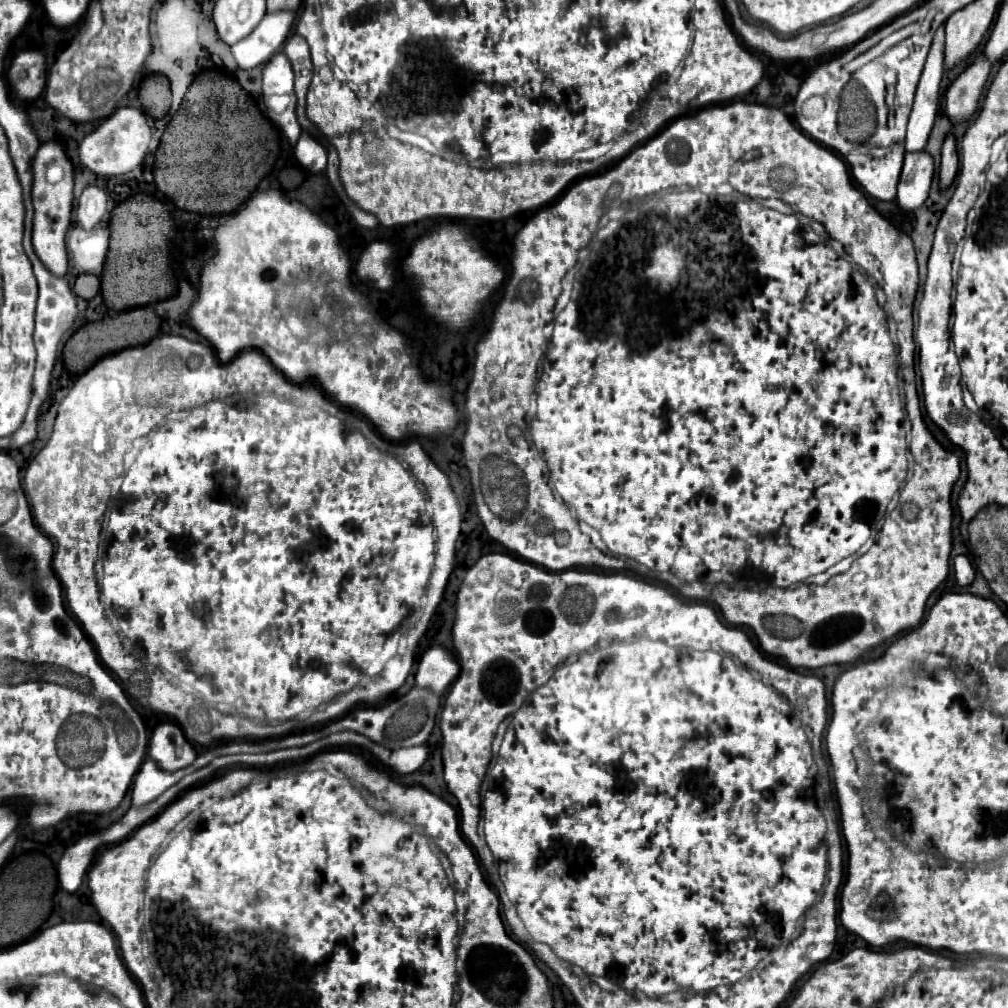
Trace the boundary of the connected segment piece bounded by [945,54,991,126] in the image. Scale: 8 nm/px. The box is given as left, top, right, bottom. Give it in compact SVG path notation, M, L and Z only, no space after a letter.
M979 54L949 86L947 90L947 108L945 114L951 118L953 126L965 122L979 104L979 96L991 72L991 62L985 54Z

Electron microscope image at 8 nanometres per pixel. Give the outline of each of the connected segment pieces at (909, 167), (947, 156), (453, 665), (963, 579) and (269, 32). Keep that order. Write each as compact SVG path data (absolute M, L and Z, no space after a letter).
M927 150L905 154L903 172L897 186L897 202L903 210L911 212L927 200L933 174L935 174L935 162Z
M949 132L945 142L943 142L943 152L941 152L941 188L947 188L951 184L951 180L957 174L957 164L959 164L959 156L957 156L957 144L955 144L955 134Z
M433 644L423 652L419 660L415 684L433 688L435 692L443 694L455 682L457 674L459 674L459 662L455 654L441 644Z
M958 555L953 566L955 566L955 578L957 578L959 586L967 586L975 580L975 568L971 566L968 555Z
M287 10L267 12L249 36L231 46L237 66L249 70L259 64L265 64L285 44L293 28L293 22L295 22L295 12Z

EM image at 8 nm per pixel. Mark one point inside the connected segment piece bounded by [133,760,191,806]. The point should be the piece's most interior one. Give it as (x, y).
(149, 783)

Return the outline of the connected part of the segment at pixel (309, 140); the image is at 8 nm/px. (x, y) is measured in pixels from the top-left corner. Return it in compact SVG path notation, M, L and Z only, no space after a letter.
M303 132L295 144L295 158L307 174L317 174L327 166L327 148L309 132Z

